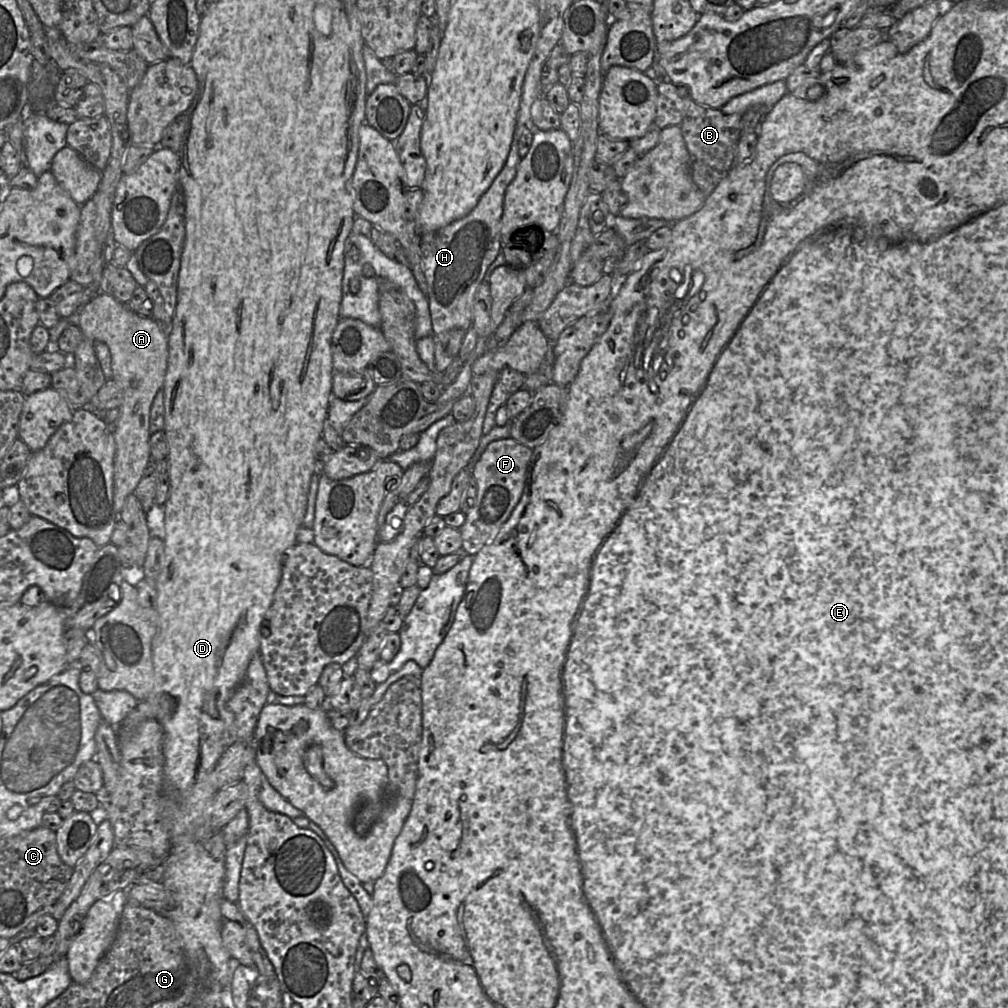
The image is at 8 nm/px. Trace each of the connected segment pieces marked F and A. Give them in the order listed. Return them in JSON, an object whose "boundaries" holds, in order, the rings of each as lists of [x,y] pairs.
{"boundaries":[[[[511,437],[494,440],[487,445],[471,470],[477,483],[477,495],[473,507],[466,514],[465,523],[459,528],[463,554],[476,556],[509,519],[522,497],[532,453],[531,448]]],[[[99,293],[85,304],[77,315],[69,317],[72,324],[76,324],[83,337],[93,342],[105,343],[111,353],[112,379],[123,390],[123,402],[119,409],[117,421],[111,425],[116,444],[114,458],[114,487],[113,506],[120,514],[126,498],[134,493],[146,467],[151,462],[150,451],[150,410],[159,389],[163,388],[168,366],[168,334],[167,330],[154,318],[144,317],[130,309],[128,305],[106,293]]]]}

